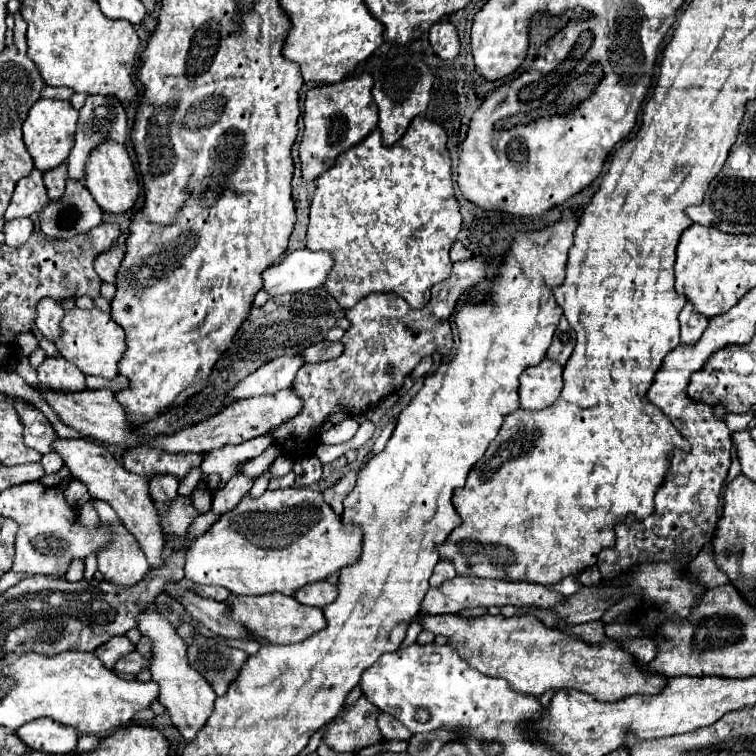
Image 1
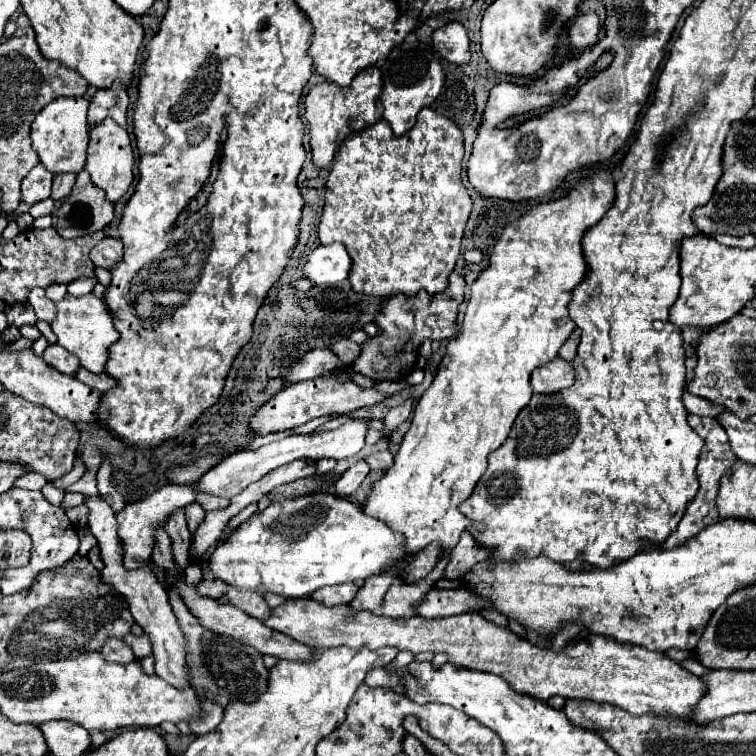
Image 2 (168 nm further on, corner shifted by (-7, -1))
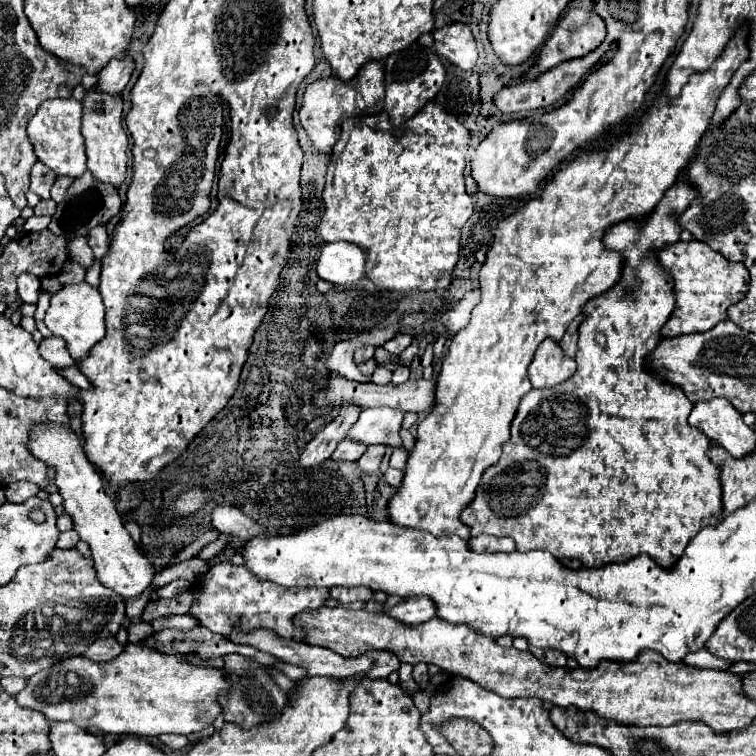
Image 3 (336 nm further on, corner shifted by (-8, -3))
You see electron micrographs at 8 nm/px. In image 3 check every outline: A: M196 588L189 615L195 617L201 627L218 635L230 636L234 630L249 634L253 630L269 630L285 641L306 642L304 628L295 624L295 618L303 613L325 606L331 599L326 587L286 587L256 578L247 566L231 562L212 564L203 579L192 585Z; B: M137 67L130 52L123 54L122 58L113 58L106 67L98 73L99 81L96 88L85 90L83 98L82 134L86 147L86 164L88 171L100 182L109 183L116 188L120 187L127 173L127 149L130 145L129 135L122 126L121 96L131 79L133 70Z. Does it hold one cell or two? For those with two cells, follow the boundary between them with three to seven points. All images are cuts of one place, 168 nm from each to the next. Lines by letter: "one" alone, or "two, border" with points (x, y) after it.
A: one
B: two, border (96, 88), (108, 94), (120, 97)

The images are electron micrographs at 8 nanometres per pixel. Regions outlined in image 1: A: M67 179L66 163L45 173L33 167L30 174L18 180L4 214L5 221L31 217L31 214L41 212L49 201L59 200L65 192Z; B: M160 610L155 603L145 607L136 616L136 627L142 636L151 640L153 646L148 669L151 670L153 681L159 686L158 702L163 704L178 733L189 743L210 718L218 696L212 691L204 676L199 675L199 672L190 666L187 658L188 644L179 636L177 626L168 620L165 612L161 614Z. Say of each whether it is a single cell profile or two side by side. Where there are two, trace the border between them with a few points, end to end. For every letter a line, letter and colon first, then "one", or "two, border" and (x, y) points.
A: two, border (43, 173), (44, 188), (50, 200)
B: one

